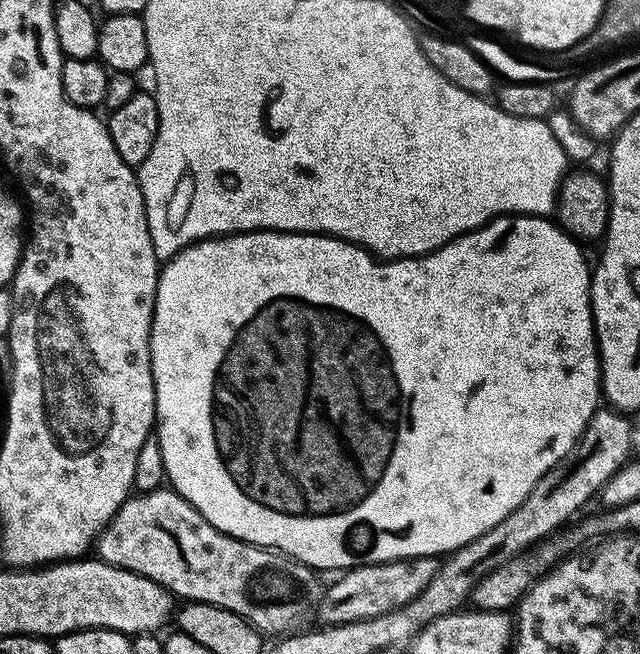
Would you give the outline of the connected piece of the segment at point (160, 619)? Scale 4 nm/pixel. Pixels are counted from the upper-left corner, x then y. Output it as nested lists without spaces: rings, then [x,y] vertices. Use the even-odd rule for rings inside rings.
[[[81,558],[63,564],[53,564],[43,569],[42,575],[44,575],[45,632],[43,635],[48,638],[68,636],[71,632],[87,632],[93,628],[123,632],[129,638],[137,638],[159,633],[159,628],[172,616],[174,597],[161,584],[156,584],[153,580],[147,580],[133,572],[113,568],[99,558]]]

